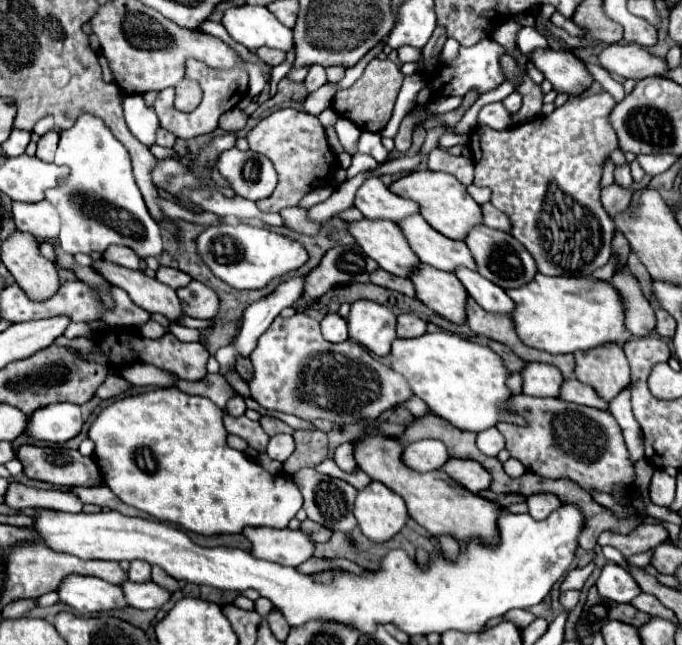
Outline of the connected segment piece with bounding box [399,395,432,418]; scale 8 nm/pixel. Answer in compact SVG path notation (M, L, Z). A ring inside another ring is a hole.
M413 395L407 402L404 402L399 407L407 408L415 418L419 418L429 412L432 412L425 402L415 395Z

